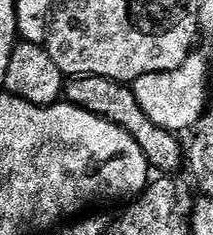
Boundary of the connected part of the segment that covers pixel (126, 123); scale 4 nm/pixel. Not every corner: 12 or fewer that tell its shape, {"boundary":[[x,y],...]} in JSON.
{"boundary":[[73,77],[66,104],[121,127],[148,166],[175,175],[185,145],[157,127],[130,84]]}

